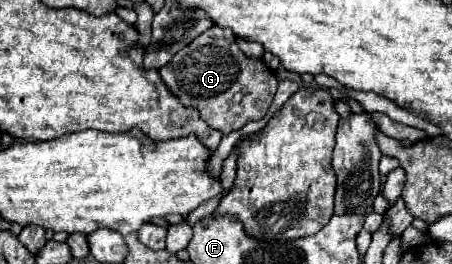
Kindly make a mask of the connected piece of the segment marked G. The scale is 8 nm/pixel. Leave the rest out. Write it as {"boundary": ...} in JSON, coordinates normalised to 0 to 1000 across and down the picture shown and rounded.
{"boundary":[[[467,98],[423,167],[396,189],[356,265],[361,311],[409,394],[445,424],[445,447],[498,515],[555,455],[577,455],[613,348],[608,273],[582,227],[560,227],[520,167],[515,121]]]}

